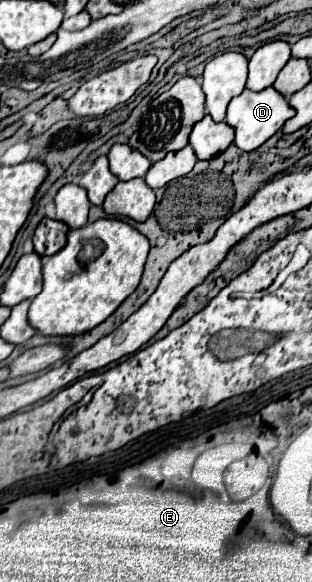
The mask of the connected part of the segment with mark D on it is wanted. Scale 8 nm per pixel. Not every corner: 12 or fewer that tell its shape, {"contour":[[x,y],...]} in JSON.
{"contour":[[275,87],[245,89],[225,121],[235,145],[253,151],[293,117]]}

